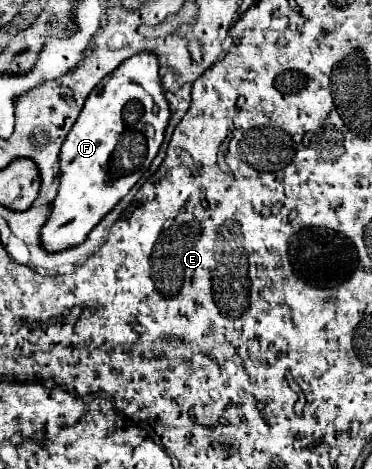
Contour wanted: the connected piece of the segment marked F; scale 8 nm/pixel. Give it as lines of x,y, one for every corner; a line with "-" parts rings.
150,51
136,53
94,87
60,151
60,189
56,199
52,201
50,219
46,221
42,231
44,249
60,251
74,247
86,239
86,235
98,225
98,221
134,187
134,183
150,167
164,141
164,131
170,117
172,109
164,95
160,61

